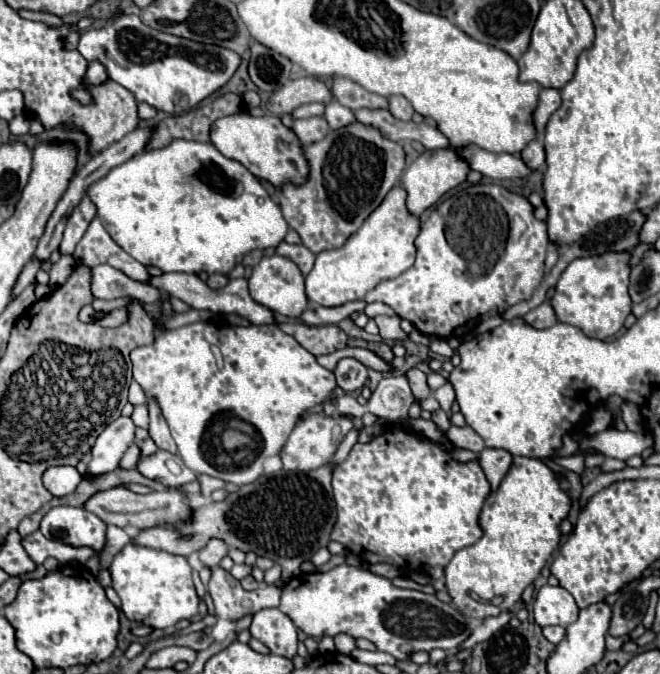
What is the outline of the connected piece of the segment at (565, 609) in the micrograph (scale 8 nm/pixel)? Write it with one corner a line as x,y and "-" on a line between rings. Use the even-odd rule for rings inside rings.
545,584
535,598
533,616
539,626
569,626
577,620
579,608
573,596
561,586

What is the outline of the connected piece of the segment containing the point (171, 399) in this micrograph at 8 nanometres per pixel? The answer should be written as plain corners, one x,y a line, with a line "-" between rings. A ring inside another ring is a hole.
193,322
177,330
157,334
153,344
135,348
129,358
133,364
133,380
143,388
147,398
155,398
159,402
185,466
197,474
209,474
213,478
221,478
239,486
255,482
255,478
263,474
265,458
279,454
283,442
287,440
287,434
291,434
299,416
305,410
329,400
329,396
337,388
333,372
319,366
315,356
307,352
293,336
281,332
277,324
217,326
211,322
-
211,344
219,346
223,368
217,366
-
219,412
231,412
237,418
249,422
257,430
257,436
249,436
247,442
239,442
233,450
227,450
225,444
203,444
205,428
209,420

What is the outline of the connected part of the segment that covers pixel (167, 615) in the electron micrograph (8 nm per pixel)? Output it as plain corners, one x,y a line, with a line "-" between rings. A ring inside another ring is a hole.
129,542
113,558
109,570
113,588
121,598
121,610
129,620
163,630
175,626
183,618
193,618
197,614
199,598
193,586
191,566
185,556
143,548

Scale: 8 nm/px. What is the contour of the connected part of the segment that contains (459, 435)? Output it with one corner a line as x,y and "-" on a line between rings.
451,426
445,436
447,436
447,440
453,444
453,448
471,450
471,452
475,452
475,454
479,454
479,452
485,448
483,438
479,438
479,434
475,434
475,430
471,430
469,426
465,426
465,428

